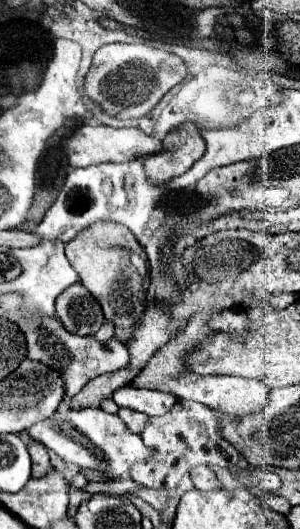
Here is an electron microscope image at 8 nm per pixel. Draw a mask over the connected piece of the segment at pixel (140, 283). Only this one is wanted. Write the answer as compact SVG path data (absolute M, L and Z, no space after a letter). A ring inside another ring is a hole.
M96 223L66 245L66 257L80 275L82 285L102 305L104 317L114 325L114 337L124 343L132 337L132 329L146 311L146 289L150 283L146 253L134 235L118 223Z

